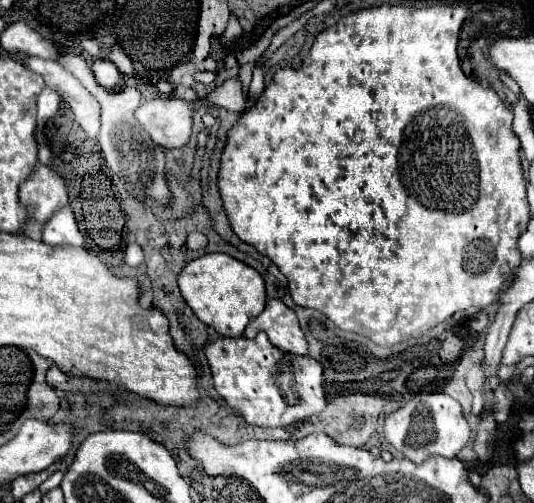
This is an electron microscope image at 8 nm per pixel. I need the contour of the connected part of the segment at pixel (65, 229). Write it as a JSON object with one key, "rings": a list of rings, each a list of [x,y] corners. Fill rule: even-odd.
{"rings":[[[71,205],[61,207],[43,227],[43,243],[47,245],[83,245],[83,235],[77,227]]]}

